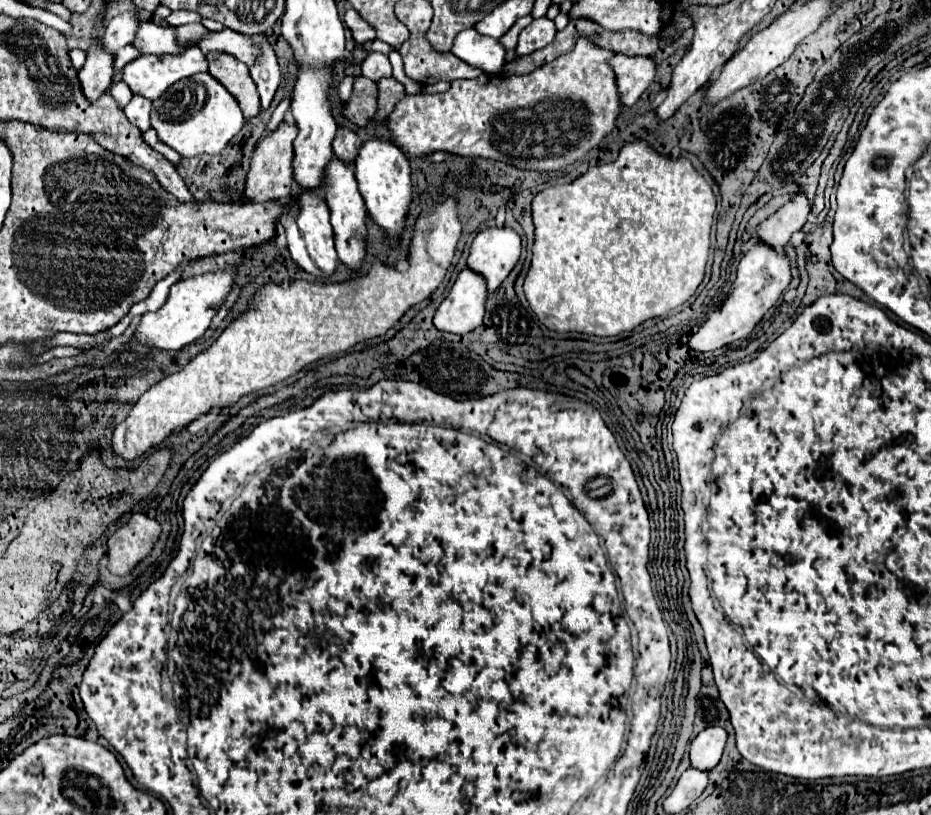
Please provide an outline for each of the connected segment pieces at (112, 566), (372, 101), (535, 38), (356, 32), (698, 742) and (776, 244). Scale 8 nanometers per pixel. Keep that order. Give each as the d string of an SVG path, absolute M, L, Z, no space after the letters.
M132 514L108 540L108 570L112 574L128 574L148 552L160 536L160 524L146 514Z
M358 76L354 82L354 94L350 102L346 102L344 114L356 126L366 126L366 122L374 118L374 112L376 112L376 82Z
M542 16L542 18L536 18L530 26L526 26L520 36L518 36L518 46L516 46L516 54L518 56L524 56L524 54L530 54L538 48L544 48L546 44L550 44L556 36L556 26L554 26L554 20Z
M352 8L346 10L346 16L344 16L344 22L346 26L352 30L352 36L358 44L366 44L368 40L374 40L376 32L372 30L372 26L368 22L364 22Z
M710 726L704 732L700 732L690 744L692 768L700 768L700 770L714 768L720 762L726 738L728 732L718 726Z
M804 190L792 194L792 198L774 212L768 220L760 226L760 240L772 244L772 248L784 248L790 240L790 234L802 230L810 214L810 200Z

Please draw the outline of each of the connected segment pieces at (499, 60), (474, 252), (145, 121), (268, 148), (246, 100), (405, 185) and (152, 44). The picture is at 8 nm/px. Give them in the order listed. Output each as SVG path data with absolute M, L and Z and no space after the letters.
M476 28L462 30L452 46L452 54L488 74L500 74L506 66L506 48L496 38L482 36Z
M486 228L478 232L478 236L472 242L468 266L472 270L478 270L486 278L488 292L492 294L516 266L520 250L522 238L514 228Z
M134 94L132 100L126 104L124 114L128 116L128 120L134 122L134 126L138 126L142 132L150 130L150 108L152 108L152 100Z
M284 120L276 130L264 136L254 152L250 172L246 176L246 200L250 202L266 202L272 198L288 198L290 188L294 182L292 174L292 160L294 160L294 140L298 136L298 126L292 120Z
M210 52L208 62L210 62L210 74L224 86L228 86L232 94L236 94L236 100L240 102L244 116L246 118L256 116L260 112L260 96L254 80L250 78L248 66L224 52Z
M374 136L366 140L354 160L354 172L358 178L358 190L366 202L366 208L372 220L386 230L390 242L396 242L398 234L404 228L404 218L408 214L408 204L412 200L412 182L410 182L410 164L406 154L392 140Z
M142 22L140 30L136 34L136 40L132 42L136 44L144 54L180 54L182 48L176 46L176 36L174 36L174 28L170 26L160 26L154 22Z

